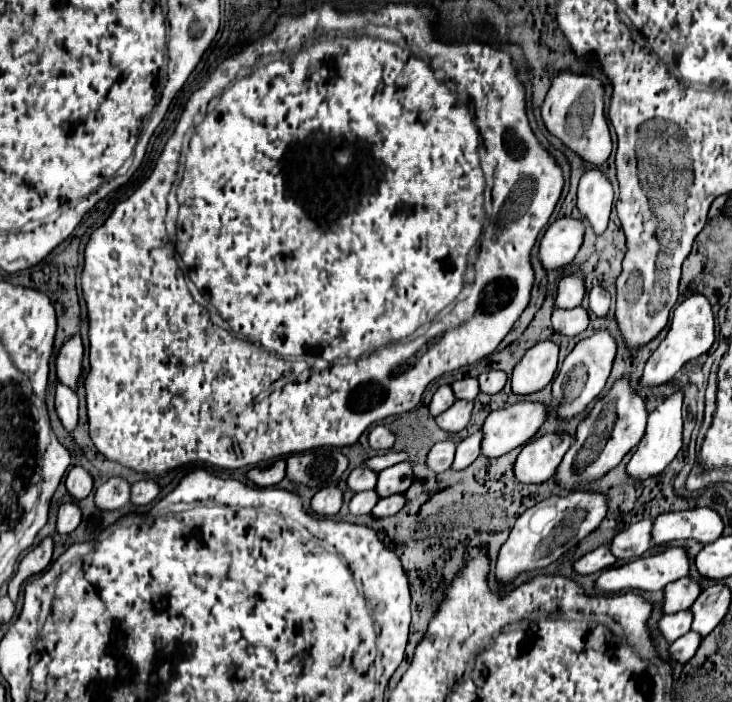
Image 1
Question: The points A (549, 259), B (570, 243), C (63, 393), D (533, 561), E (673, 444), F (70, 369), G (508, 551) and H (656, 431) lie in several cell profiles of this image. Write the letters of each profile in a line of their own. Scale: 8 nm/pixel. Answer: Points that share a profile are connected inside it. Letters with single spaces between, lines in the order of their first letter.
A B
C
D G
E H
F

